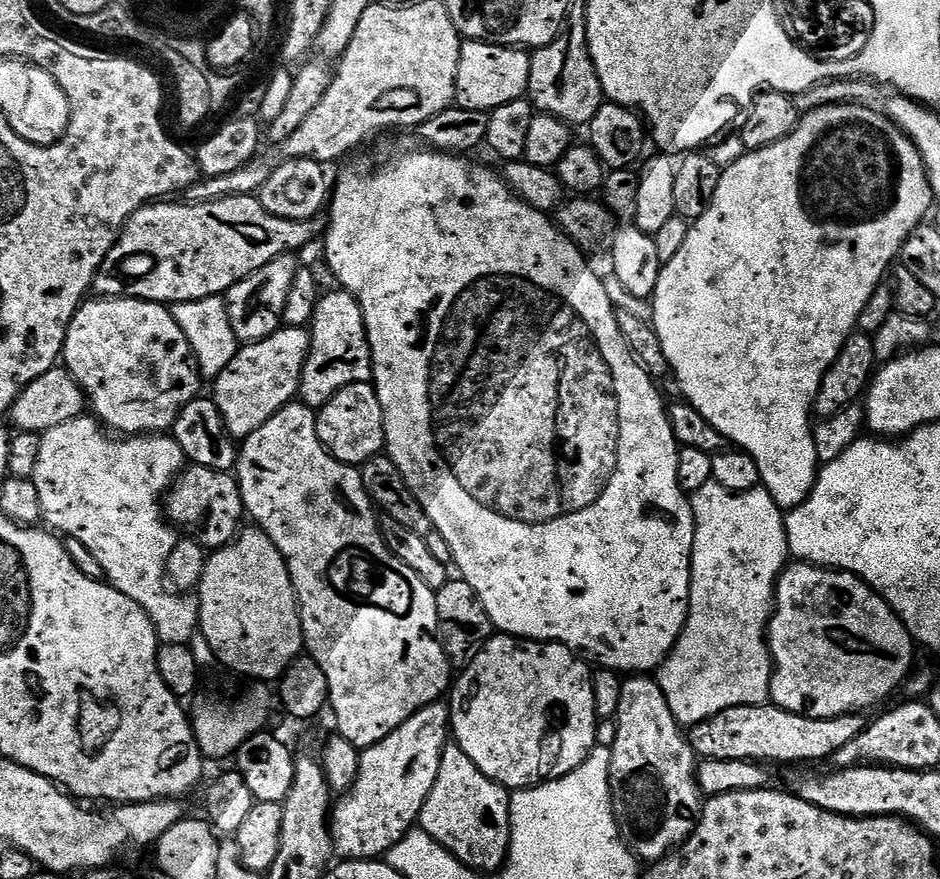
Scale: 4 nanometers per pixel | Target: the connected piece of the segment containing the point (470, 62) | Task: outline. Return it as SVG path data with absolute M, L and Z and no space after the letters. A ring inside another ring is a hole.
M464 40L458 58L455 103L470 111L492 112L506 102L525 99L530 82L532 57L523 48L488 44L485 40Z

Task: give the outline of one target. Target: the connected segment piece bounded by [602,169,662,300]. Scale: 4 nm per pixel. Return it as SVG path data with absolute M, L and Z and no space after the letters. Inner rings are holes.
M611 169L606 175L602 189L602 202L613 217L620 223L627 222L628 226L620 227L613 233L610 249L612 248L612 274L618 278L630 294L639 300L648 300L657 288L658 274L662 267L655 249L653 236L638 230L634 222L634 205L637 202L639 175L633 169Z

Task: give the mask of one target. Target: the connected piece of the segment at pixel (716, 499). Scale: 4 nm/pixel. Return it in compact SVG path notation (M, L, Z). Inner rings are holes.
M711 483L702 486L702 490L691 493L690 499L692 501L692 513L696 519L696 529L694 530L694 550L692 551L688 621L678 638L678 642L672 647L672 653L664 660L658 672L660 689L664 692L664 697L674 714L674 718L682 726L700 724L730 706L769 703L772 690L772 653L768 651L768 626L774 611L776 583L780 580L780 575L784 573L785 567L790 560L786 526L784 525L785 509L779 508L774 502L774 498L762 486L749 492L731 492L726 490L726 486Z

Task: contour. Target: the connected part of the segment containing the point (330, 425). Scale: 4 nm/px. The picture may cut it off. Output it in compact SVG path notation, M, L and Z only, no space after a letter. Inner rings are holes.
M371 383L351 384L338 390L338 394L334 394L334 398L330 398L330 402L316 412L316 429L328 453L344 464L363 466L386 448L382 402L378 402L378 394Z

